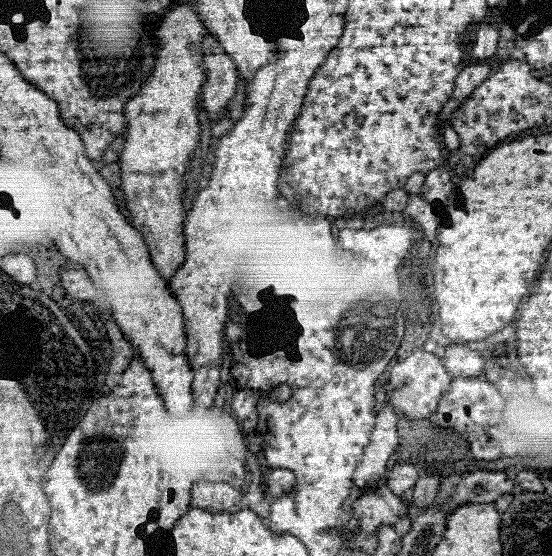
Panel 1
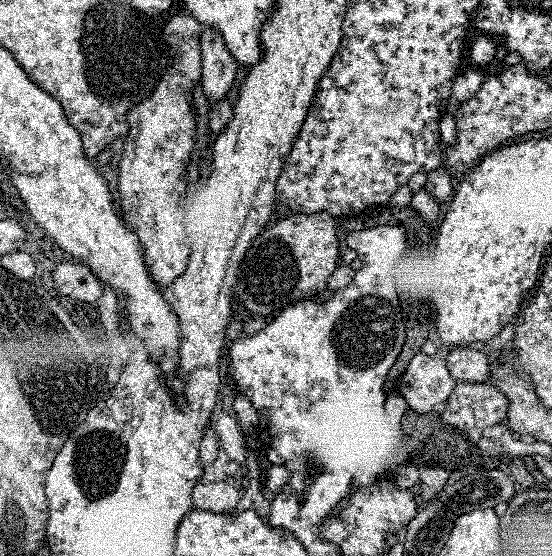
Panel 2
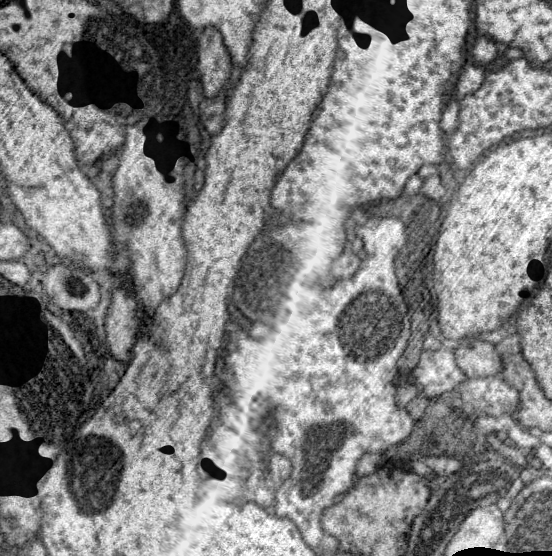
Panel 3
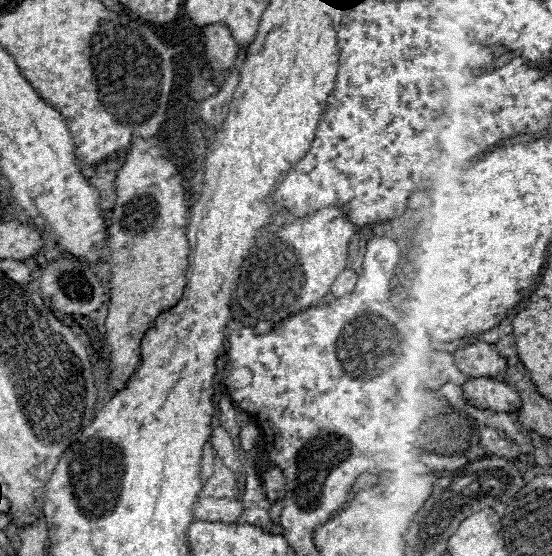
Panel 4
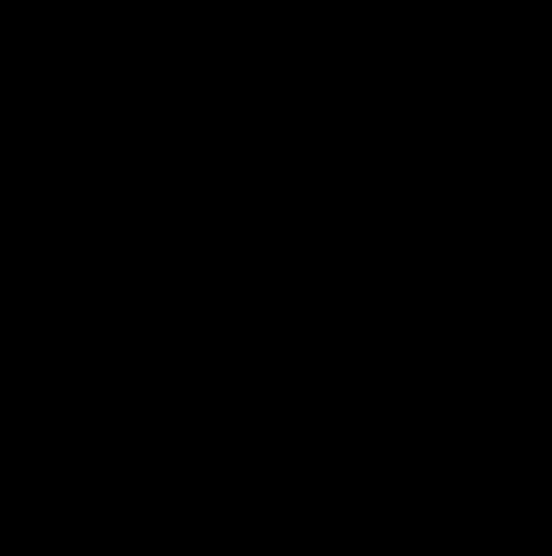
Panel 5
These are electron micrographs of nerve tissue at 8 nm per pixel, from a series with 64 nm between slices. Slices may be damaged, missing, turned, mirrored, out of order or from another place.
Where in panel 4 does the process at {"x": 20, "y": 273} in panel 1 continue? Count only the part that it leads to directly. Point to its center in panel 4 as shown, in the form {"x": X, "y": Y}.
{"x": 18, "y": 273}

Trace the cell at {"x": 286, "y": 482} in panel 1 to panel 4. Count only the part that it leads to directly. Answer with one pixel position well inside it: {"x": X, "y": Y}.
{"x": 274, "y": 481}

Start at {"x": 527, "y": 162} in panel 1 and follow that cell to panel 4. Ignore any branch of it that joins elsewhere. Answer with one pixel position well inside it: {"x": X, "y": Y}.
{"x": 491, "y": 241}

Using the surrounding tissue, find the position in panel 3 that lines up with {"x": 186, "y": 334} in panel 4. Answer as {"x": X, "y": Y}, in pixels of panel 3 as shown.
{"x": 183, "y": 333}

